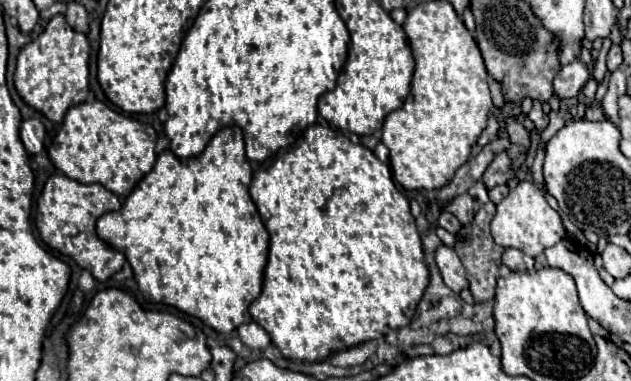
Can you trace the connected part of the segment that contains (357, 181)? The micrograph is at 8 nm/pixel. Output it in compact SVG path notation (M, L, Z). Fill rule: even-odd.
M312 124L300 146L258 164L250 196L270 232L262 294L250 304L250 316L270 334L284 358L322 362L340 348L384 338L410 324L430 282L430 270L408 198L394 184L390 168L372 150L354 144L342 132Z

